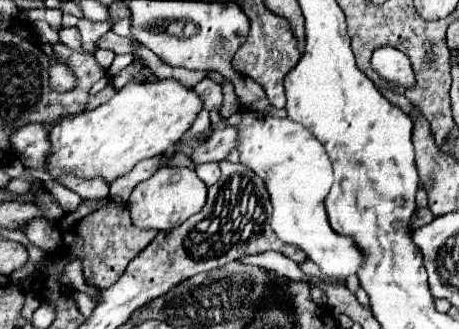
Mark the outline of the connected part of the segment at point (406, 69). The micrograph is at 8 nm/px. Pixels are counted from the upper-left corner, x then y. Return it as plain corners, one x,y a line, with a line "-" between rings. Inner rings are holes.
376,47
372,55
372,69
386,81
404,87
404,89
414,89
416,87
416,77
412,63
406,53
402,53
396,47

